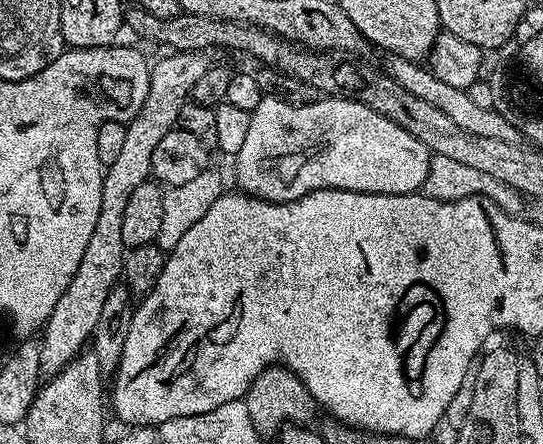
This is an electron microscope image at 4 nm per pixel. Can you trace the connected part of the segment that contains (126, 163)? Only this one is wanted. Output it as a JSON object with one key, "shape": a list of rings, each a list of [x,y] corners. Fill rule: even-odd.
{"shape":[[[169,51],[164,55],[166,57],[152,62],[147,99],[143,99],[143,107],[125,126],[127,135],[119,159],[107,167],[101,178],[99,219],[95,223],[95,231],[91,231],[87,251],[83,251],[83,259],[79,259],[79,267],[75,267],[75,275],[71,283],[67,283],[67,291],[59,295],[55,311],[51,311],[44,323],[39,337],[42,374],[58,373],[90,344],[93,328],[99,323],[99,314],[103,312],[103,303],[123,275],[127,252],[123,243],[123,211],[127,209],[127,199],[131,199],[131,191],[135,191],[135,187],[150,180],[151,155],[155,155],[155,146],[163,140],[163,135],[177,125],[179,111],[190,100],[199,75],[203,75],[211,64],[210,58],[205,58],[208,56],[201,51]]]}

